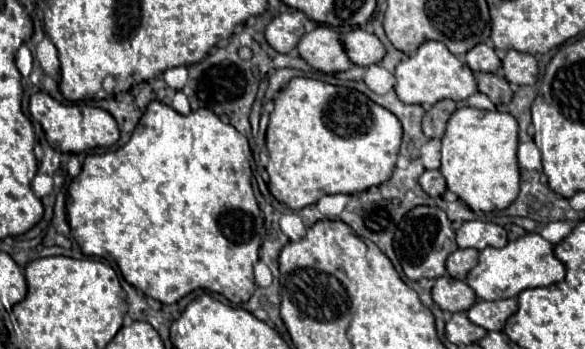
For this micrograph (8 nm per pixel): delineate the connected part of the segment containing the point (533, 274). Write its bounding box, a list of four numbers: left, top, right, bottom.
[467,233,565,299]

